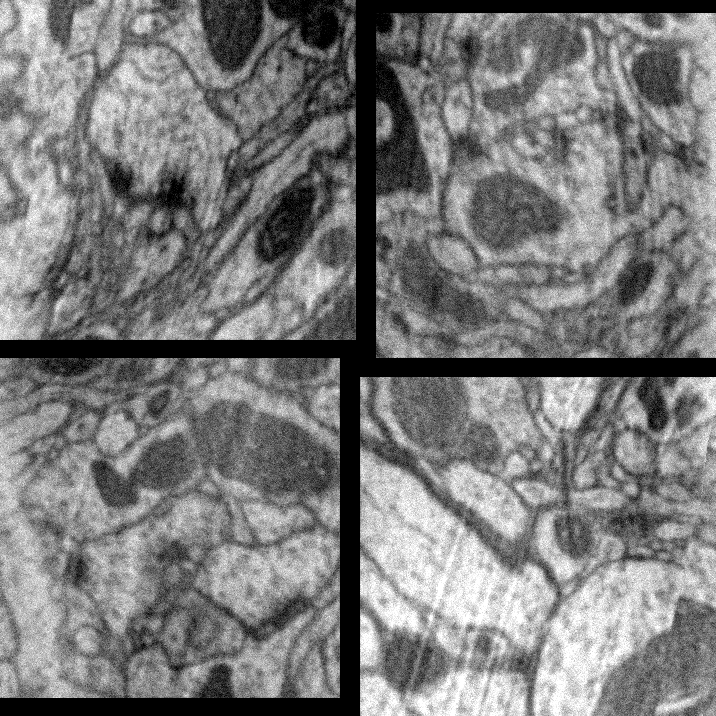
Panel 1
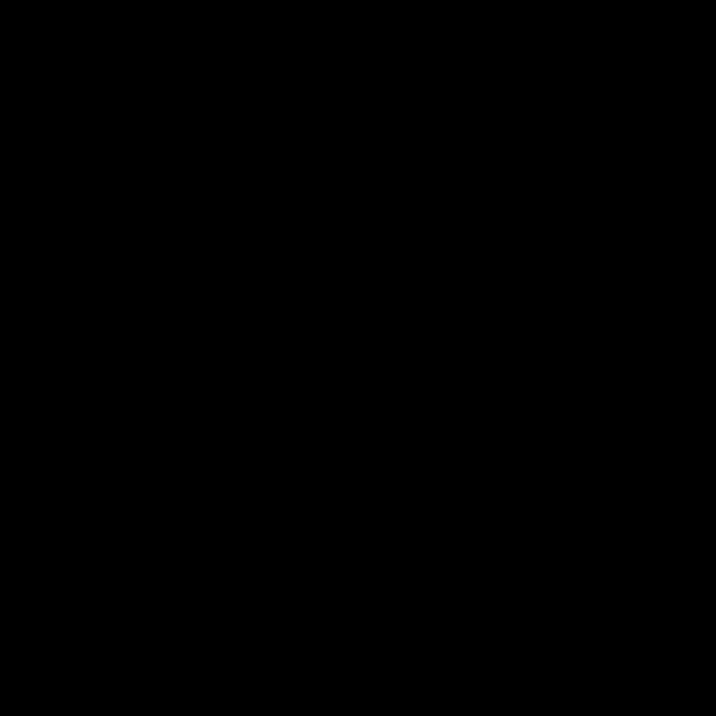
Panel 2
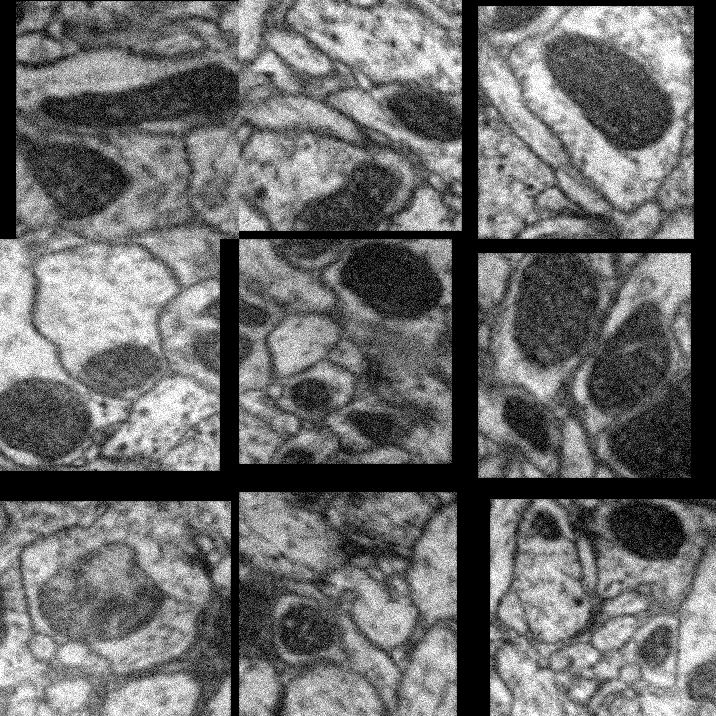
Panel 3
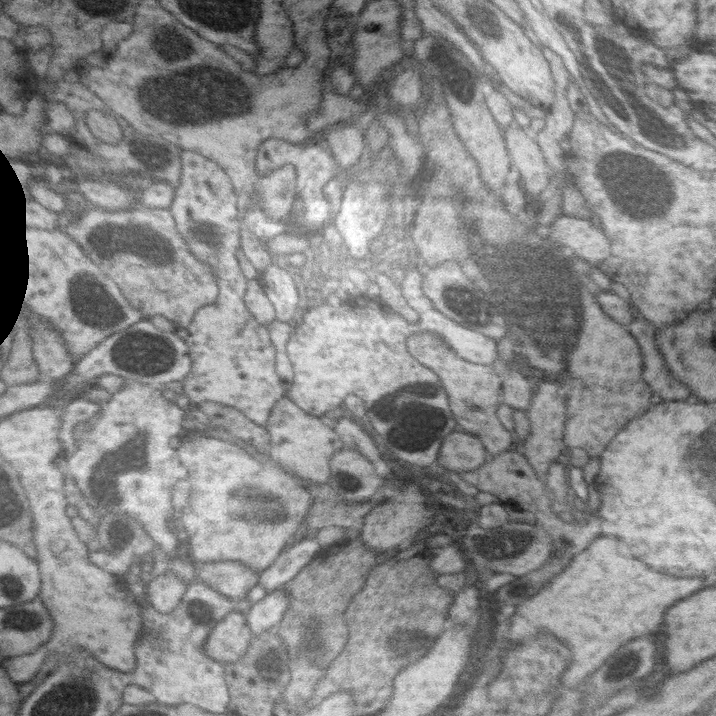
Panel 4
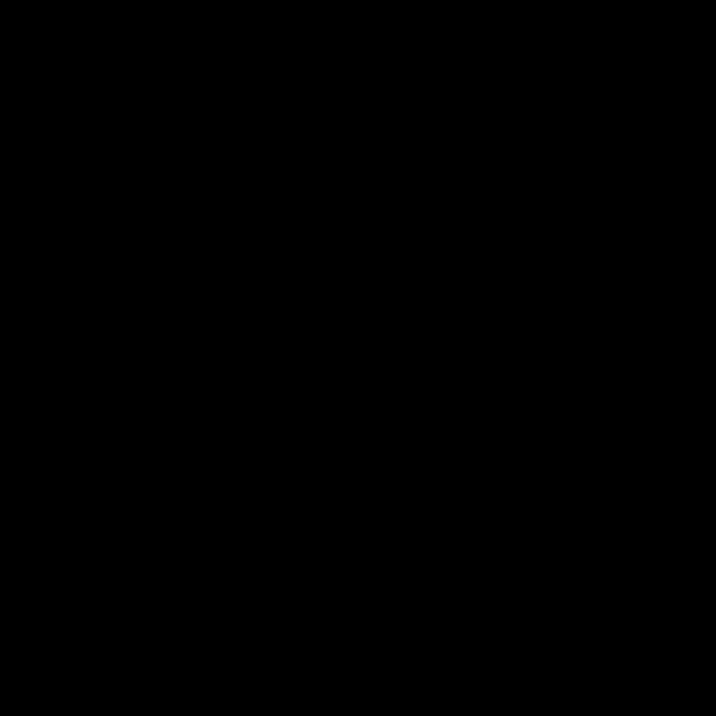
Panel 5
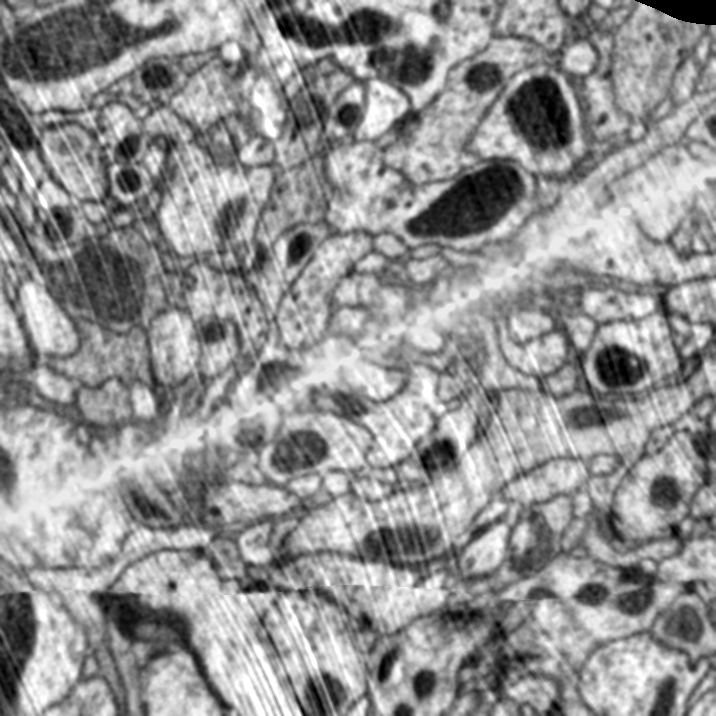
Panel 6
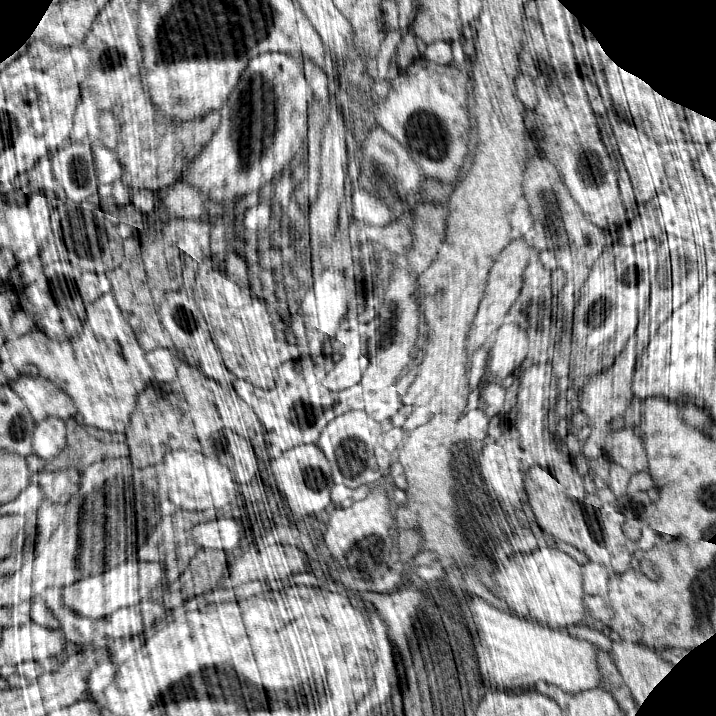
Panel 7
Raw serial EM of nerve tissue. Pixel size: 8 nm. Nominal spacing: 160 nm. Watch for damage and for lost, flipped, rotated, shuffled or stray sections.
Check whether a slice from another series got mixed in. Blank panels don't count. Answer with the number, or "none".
3

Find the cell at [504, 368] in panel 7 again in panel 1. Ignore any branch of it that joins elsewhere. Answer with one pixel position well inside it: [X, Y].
[115, 434]

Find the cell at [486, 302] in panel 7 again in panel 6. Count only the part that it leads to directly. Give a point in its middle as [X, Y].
[558, 477]

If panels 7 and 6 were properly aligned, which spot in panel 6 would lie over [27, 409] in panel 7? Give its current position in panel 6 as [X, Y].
[133, 153]

